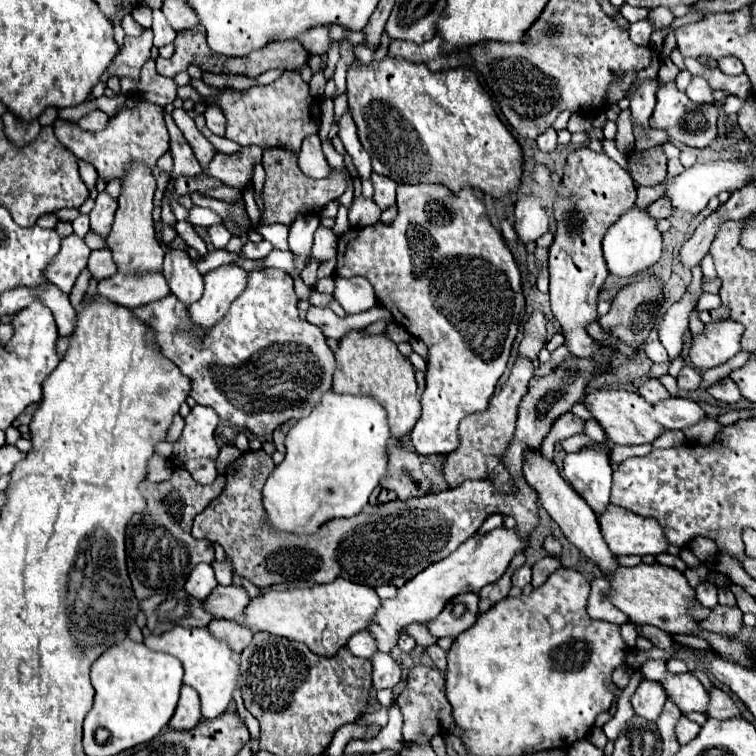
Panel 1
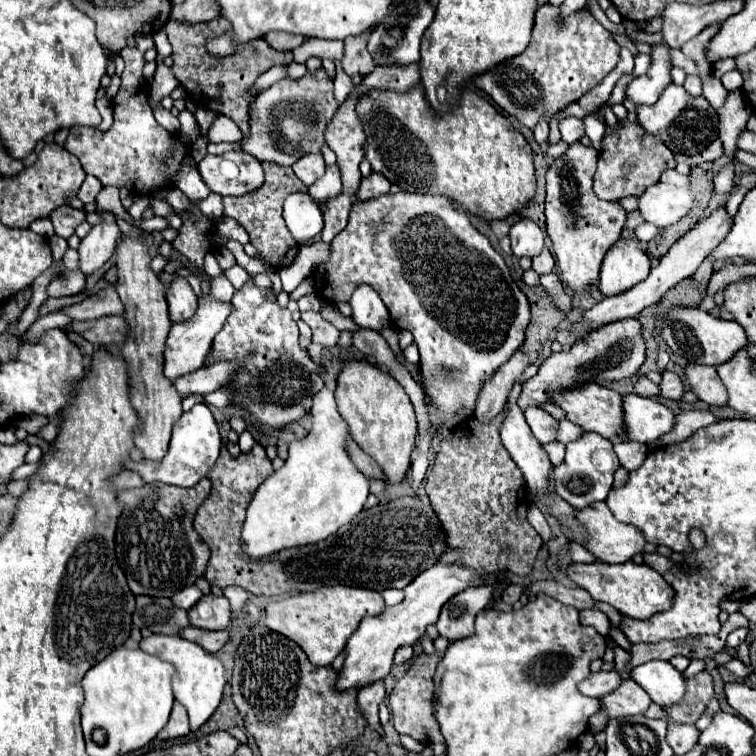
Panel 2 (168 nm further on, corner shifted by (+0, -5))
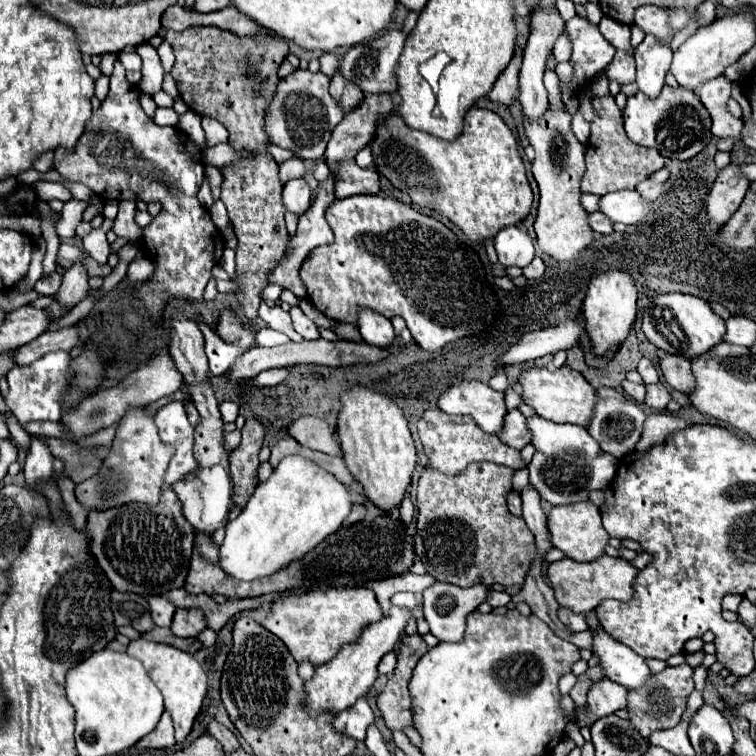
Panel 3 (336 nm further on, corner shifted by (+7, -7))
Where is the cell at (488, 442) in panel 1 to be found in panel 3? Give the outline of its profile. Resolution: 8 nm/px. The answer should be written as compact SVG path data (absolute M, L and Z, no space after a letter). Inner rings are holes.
M489 461L469 463L467 469L457 473L457 475L443 475L435 467L429 467L429 465L425 467L425 471L423 471L421 479L419 479L419 487L417 487L417 511L419 511L419 515L417 515L417 533L415 533L415 553L425 563L429 575L433 575L437 581L447 581L447 583L457 581L459 587L467 587L467 585L475 585L475 583L487 583L487 585L499 583L499 585L507 587L507 585L521 585L523 583L523 579L525 579L525 575L529 571L529 563L535 557L535 543L533 543L535 539L533 539L531 531L527 529L525 521L515 517L515 515L511 515L509 509L507 509L507 495L513 491L513 483L511 483L513 473L515 473L515 469L499 465L499 463L489 463Z

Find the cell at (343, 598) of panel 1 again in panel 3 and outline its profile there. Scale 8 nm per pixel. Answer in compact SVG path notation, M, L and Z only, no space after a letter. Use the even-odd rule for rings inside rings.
M339 587L339 589L325 589L325 591L313 589L313 591L307 591L301 595L287 595L271 605L271 613L265 617L263 625L287 645L287 649L291 651L291 655L295 657L297 663L307 659L313 667L319 667L321 663L327 663L329 659L333 659L341 645L353 643L355 637L359 637L361 627L365 627L367 623L379 621L381 617L383 617L383 611L379 611L379 603L377 603L375 593L371 589L367 589L367 587Z

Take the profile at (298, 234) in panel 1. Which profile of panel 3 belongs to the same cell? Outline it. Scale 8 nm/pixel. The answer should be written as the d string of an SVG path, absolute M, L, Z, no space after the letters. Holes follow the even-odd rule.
M293 179L283 185L283 205L285 211L303 217L311 205L311 191L305 179Z

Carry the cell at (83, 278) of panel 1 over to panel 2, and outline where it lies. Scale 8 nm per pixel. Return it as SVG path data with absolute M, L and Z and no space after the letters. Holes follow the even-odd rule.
M48 313L48 315L40 317L36 323L32 323L32 327L20 339L34 343L38 337L42 337L44 331L48 331L52 327L64 329L64 325L68 325L68 323L72 323L72 319L70 317L64 317L64 313Z

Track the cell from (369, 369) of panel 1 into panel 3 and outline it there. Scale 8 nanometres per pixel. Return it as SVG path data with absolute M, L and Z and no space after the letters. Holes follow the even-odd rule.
M351 385L341 393L341 411L337 415L337 435L345 463L353 477L363 485L367 497L389 511L401 503L411 485L417 465L415 445L403 411L383 393L363 385Z

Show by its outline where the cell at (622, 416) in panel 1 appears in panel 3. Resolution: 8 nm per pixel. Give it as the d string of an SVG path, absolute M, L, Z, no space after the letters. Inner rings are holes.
M567 365L559 367L557 371L533 367L521 373L519 383L523 401L531 405L539 417L549 419L553 423L575 423L581 427L587 427L591 423L597 405L597 389L579 371L573 371Z

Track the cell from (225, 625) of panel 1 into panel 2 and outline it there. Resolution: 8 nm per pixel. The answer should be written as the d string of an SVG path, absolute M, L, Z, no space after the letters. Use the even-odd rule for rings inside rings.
M188 625L186 629L182 629L180 637L188 639L192 643L198 643L208 653L216 653L228 641L228 631L204 631L204 629L196 629L196 627Z

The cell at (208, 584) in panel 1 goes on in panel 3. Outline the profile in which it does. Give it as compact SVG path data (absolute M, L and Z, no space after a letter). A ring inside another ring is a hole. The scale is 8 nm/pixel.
M153 595L153 597L149 597L149 609L151 609L151 617L153 617L155 625L169 627L171 621L173 621L173 615L175 615L177 607L167 597Z

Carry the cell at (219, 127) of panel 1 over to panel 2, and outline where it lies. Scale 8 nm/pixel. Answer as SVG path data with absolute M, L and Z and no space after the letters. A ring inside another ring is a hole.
M196 109L194 115L196 115L196 119L198 119L198 125L200 125L202 135L206 135L206 133L208 133L208 127L212 125L212 121L216 119L218 113L214 113L214 111L210 111L210 109Z

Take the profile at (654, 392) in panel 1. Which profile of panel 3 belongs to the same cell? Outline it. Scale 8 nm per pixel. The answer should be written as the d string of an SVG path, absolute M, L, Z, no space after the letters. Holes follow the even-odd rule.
M623 381L623 391L635 399L635 401L643 401L645 399L645 385L639 385L639 383L631 383L631 381Z

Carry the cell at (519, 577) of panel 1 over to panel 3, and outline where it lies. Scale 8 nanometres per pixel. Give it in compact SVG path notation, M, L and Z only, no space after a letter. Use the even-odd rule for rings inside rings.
M493 591L491 593L491 599L487 599L487 603L491 607L505 607L505 605L511 603L511 595L505 593L505 591Z

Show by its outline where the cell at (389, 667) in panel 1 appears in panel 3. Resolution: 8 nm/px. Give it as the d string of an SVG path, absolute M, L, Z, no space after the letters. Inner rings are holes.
M367 697L357 699L355 705L351 705L347 711L341 711L335 719L335 729L343 731L345 735L351 735L357 741L365 741L367 727L373 723L375 715L367 701Z

